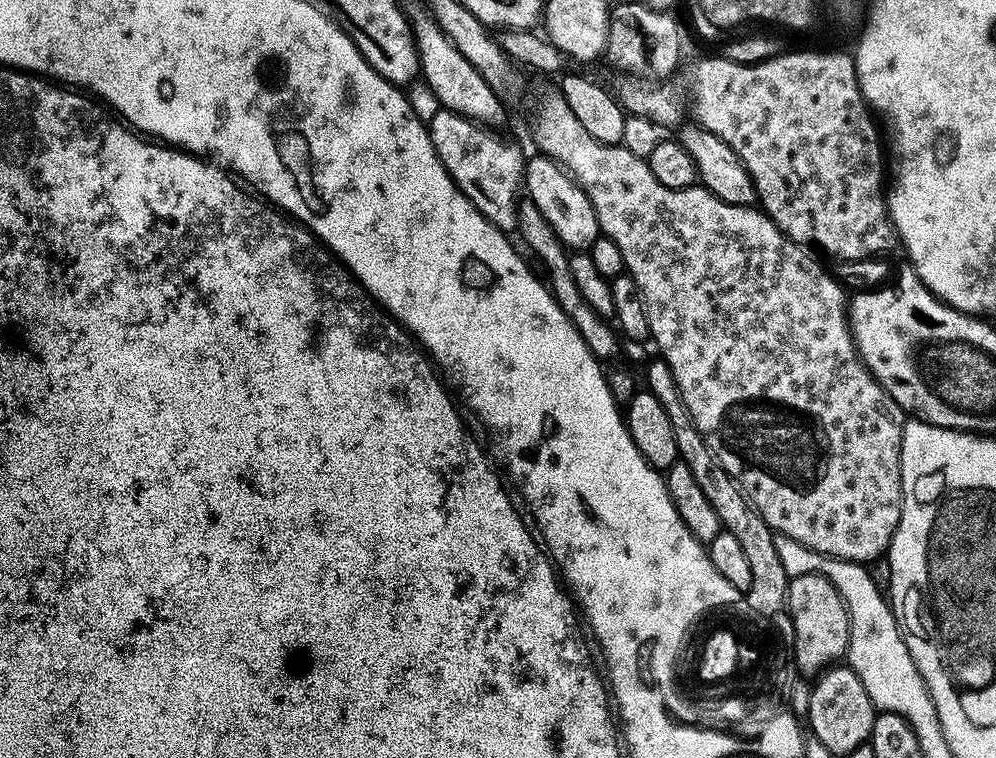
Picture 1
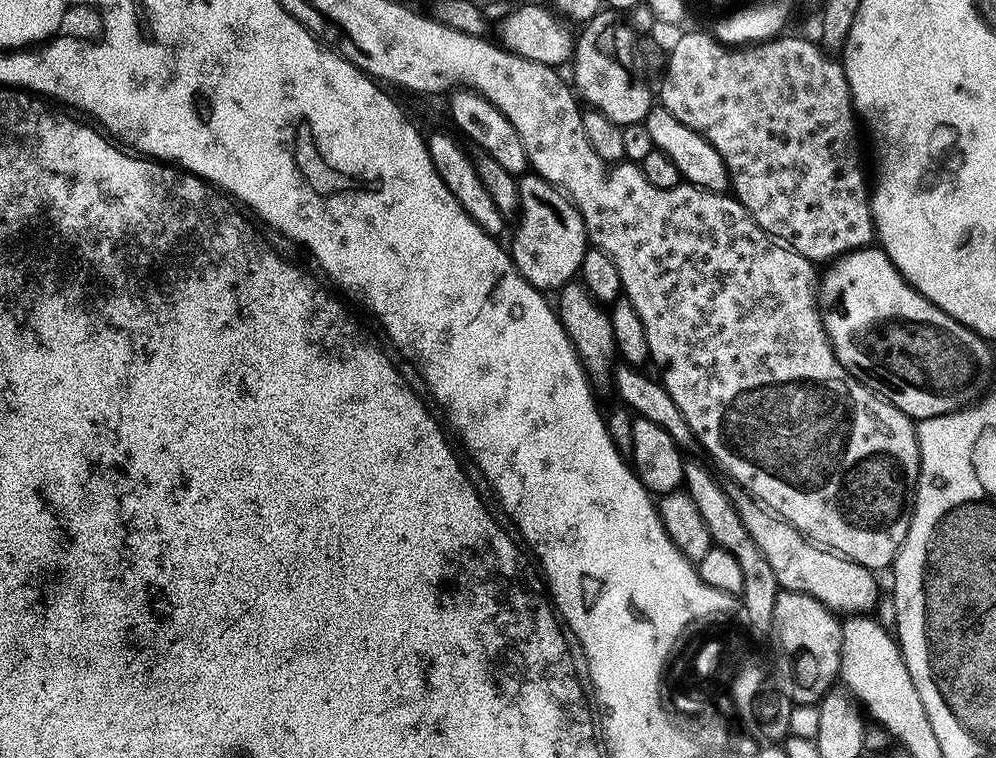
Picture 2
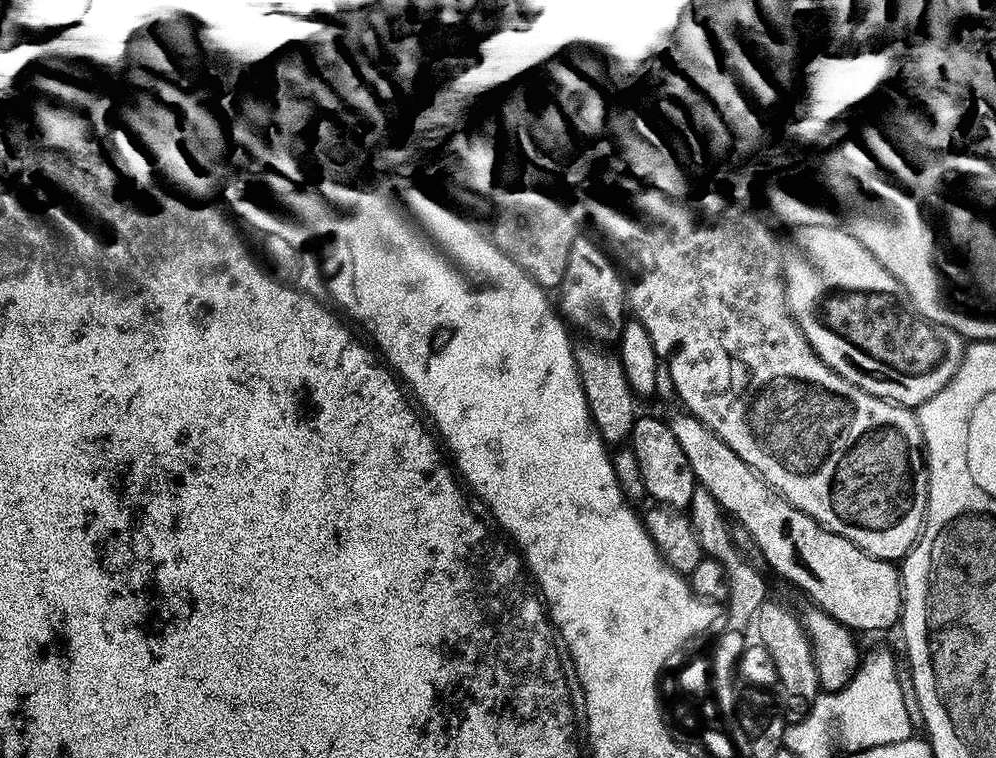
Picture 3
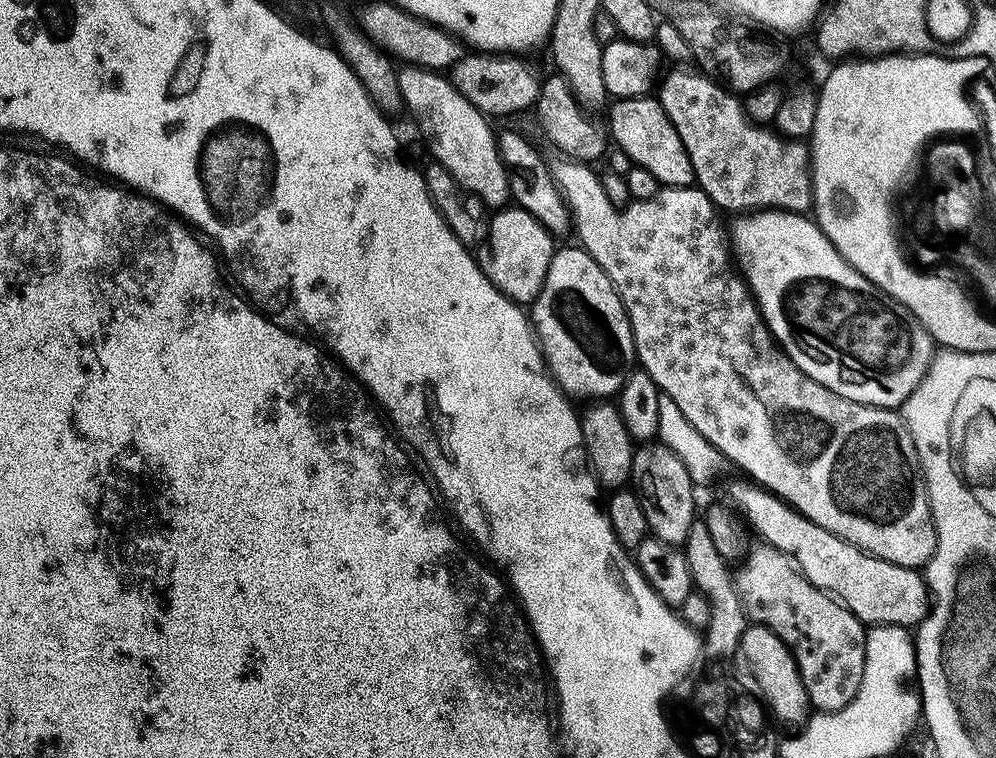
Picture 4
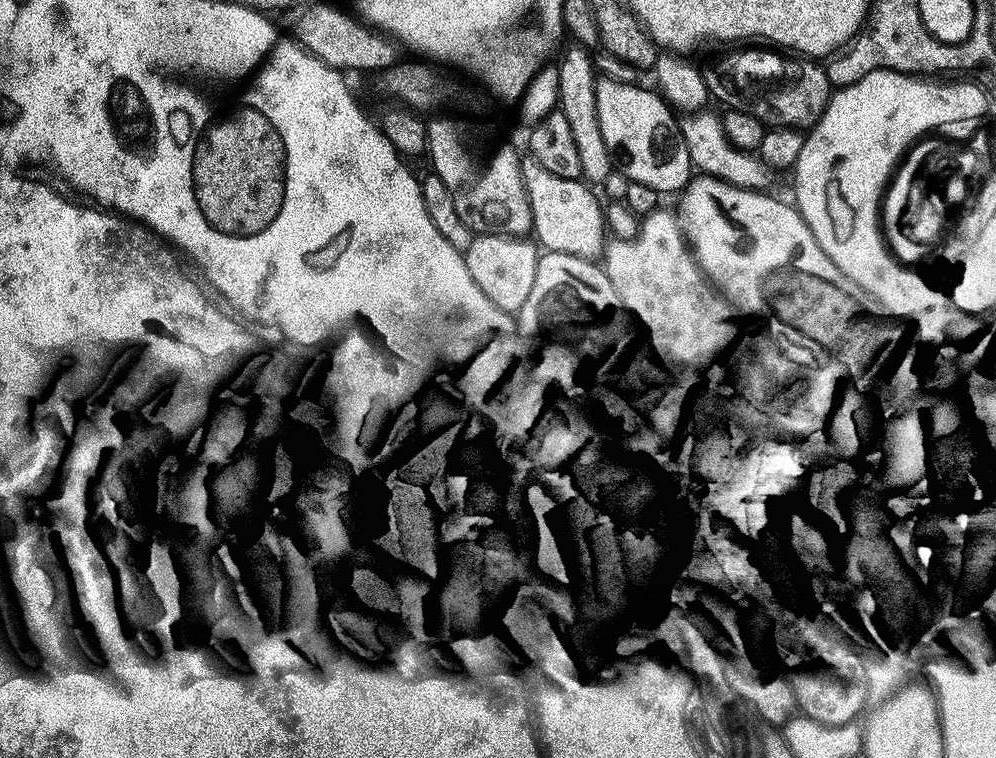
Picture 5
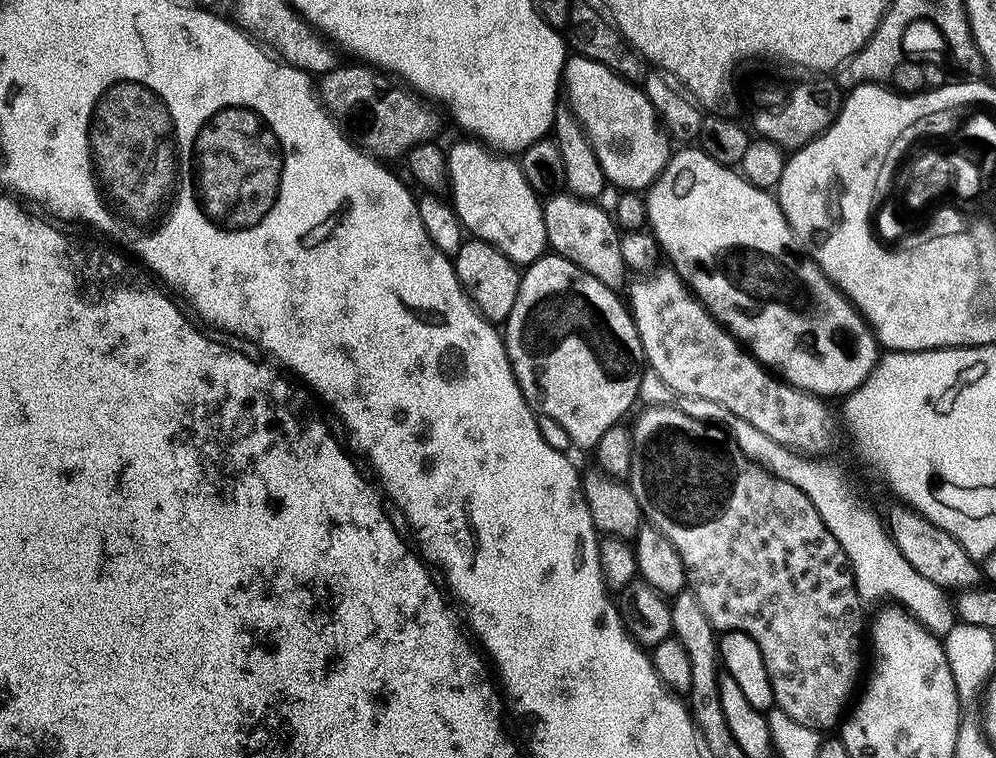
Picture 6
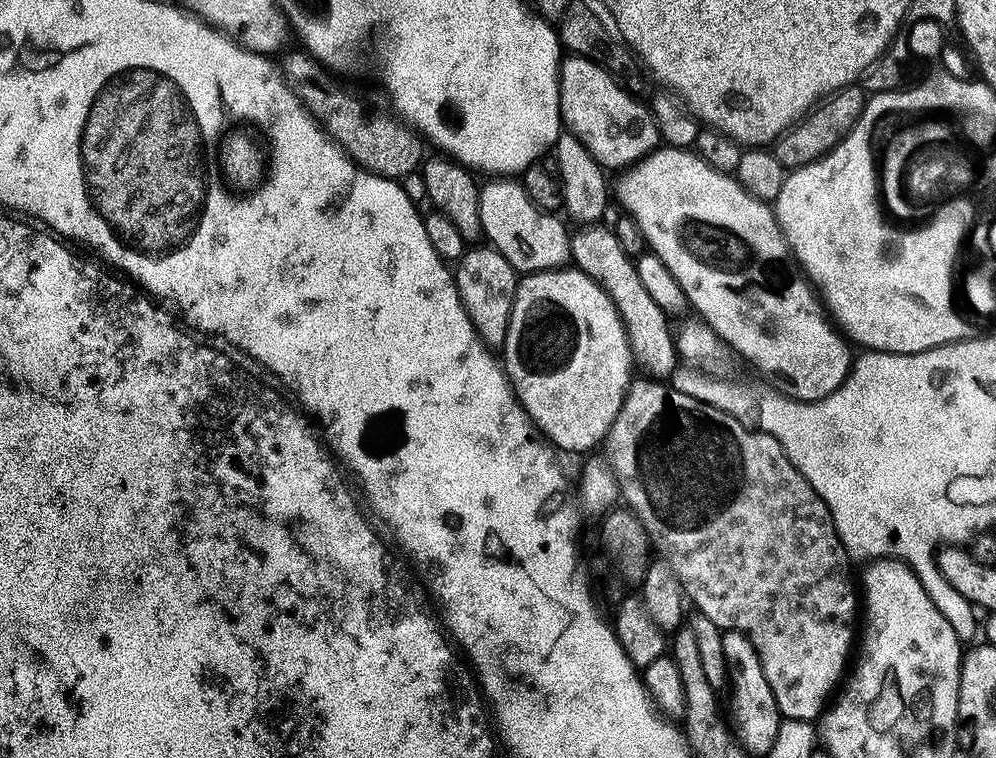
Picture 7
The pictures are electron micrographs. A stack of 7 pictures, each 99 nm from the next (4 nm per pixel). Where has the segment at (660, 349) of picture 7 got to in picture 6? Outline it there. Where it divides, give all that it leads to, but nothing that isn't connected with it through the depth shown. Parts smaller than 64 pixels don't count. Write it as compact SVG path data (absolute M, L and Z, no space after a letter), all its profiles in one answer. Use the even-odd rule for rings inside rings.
M571 194L556 195L549 195L543 201L551 251L555 255L565 256L570 262L574 262L574 266L586 270L586 274L594 274L594 278L598 278L598 282L602 282L607 288L623 289L626 284L626 269L620 249L621 233L615 219L609 213L607 216L599 208L599 203L581 200L579 196Z

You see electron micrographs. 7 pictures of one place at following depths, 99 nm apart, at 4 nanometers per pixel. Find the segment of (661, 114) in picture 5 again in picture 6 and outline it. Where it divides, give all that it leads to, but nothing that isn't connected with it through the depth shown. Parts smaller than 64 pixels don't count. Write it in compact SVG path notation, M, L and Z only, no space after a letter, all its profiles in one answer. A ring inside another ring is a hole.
M569 55L564 61L562 92L568 95L567 107L584 127L598 162L602 162L605 181L616 190L644 190L667 166L670 140L643 87L623 80L612 68L604 60Z

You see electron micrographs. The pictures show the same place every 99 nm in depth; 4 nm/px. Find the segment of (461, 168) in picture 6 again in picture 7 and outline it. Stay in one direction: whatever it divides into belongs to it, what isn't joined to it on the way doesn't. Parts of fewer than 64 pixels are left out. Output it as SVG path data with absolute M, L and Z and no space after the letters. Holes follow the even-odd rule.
M492 178L480 191L480 230L487 243L510 262L517 273L550 272L554 268L565 267L571 261L569 229L564 229L565 221L551 216L551 211L537 206L526 194L523 183L512 178Z

